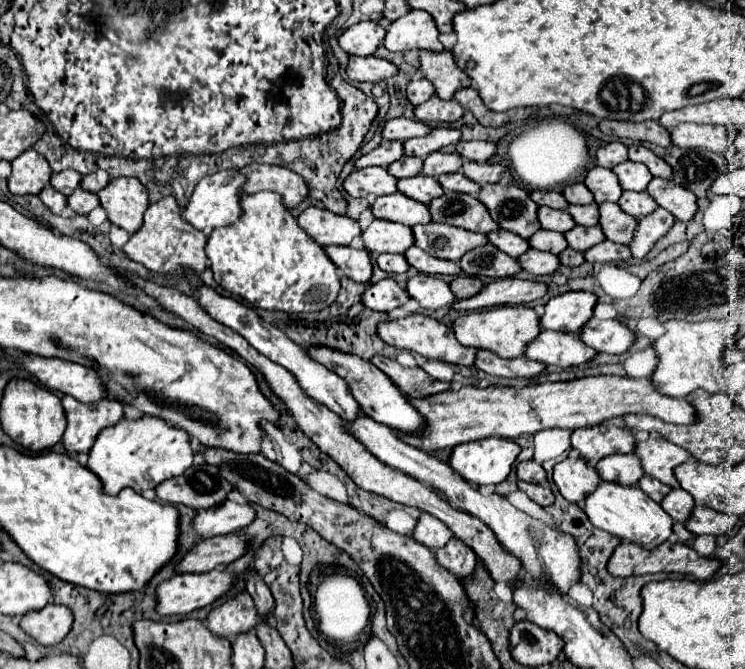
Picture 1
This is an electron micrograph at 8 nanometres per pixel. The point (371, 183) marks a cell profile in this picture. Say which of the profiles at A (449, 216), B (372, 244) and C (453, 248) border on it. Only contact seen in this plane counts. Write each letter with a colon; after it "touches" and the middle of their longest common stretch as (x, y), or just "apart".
A: apart
B: apart
C: apart

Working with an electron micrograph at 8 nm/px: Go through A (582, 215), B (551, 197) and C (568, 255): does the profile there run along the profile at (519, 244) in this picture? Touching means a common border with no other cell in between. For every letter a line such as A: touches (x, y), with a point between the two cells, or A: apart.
A: apart
B: apart
C: apart

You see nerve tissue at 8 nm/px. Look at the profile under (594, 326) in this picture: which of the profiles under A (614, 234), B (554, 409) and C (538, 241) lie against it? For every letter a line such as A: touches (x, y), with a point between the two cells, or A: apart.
A: apart
B: apart
C: apart

